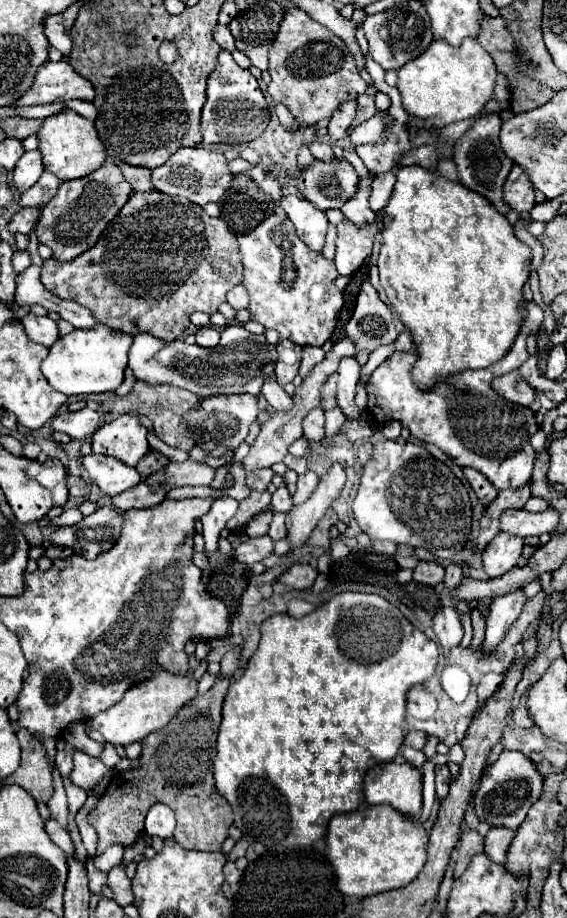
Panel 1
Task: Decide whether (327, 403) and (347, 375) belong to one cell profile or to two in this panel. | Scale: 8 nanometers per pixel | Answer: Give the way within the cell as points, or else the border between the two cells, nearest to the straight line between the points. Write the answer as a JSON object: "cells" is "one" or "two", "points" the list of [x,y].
{"cells":"two","points":[[337,373],[338,383],[336,390],[336,398],[338,401],[338,405]]}

